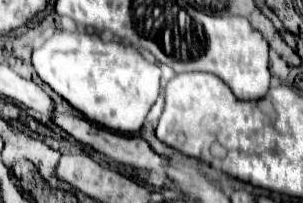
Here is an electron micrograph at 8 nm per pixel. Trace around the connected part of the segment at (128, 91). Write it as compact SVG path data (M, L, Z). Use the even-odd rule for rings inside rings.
M84 29L76 31L58 31L42 47L32 51L32 65L38 77L50 85L60 97L64 97L74 109L78 109L86 119L116 131L116 133L138 133L144 117L158 99L160 93L160 69L154 63L148 63L134 47L122 43L104 43L96 33L86 33Z

